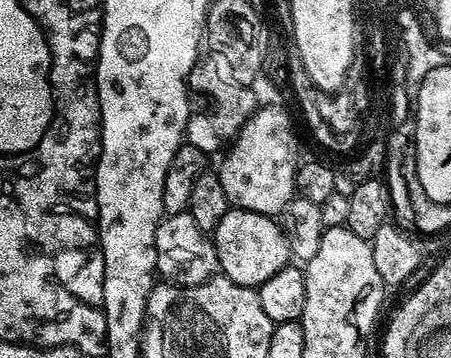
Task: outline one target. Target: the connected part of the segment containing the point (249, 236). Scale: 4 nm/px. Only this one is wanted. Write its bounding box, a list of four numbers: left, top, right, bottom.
[213,208,292,288]

